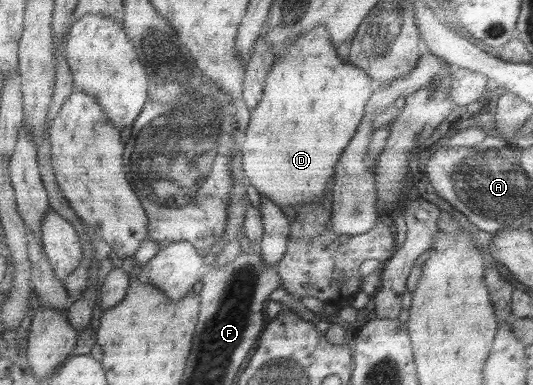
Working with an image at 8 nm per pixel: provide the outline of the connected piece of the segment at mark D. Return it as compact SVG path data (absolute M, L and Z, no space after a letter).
M316 26L296 37L284 53L272 61L264 79L262 95L254 109L249 110L244 143L239 150L241 170L249 185L280 208L288 206L296 210L320 201L331 186L334 160L354 135L371 91L370 77L356 65L342 64L324 27Z

